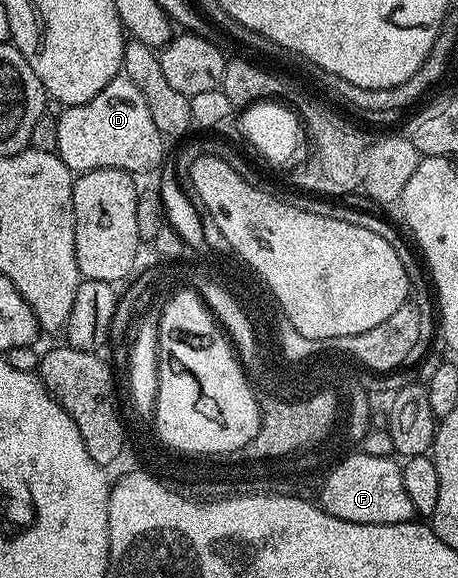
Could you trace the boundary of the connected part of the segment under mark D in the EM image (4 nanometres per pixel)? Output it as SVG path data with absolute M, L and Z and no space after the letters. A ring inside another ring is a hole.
M118 75L108 82L96 98L83 104L72 104L65 109L58 122L58 156L66 163L71 172L81 174L115 168L131 174L150 172L159 167L164 159L162 144L164 138L160 130L156 130L156 122L152 122L152 114L148 110L148 102L144 102L144 94L132 86L125 75Z

